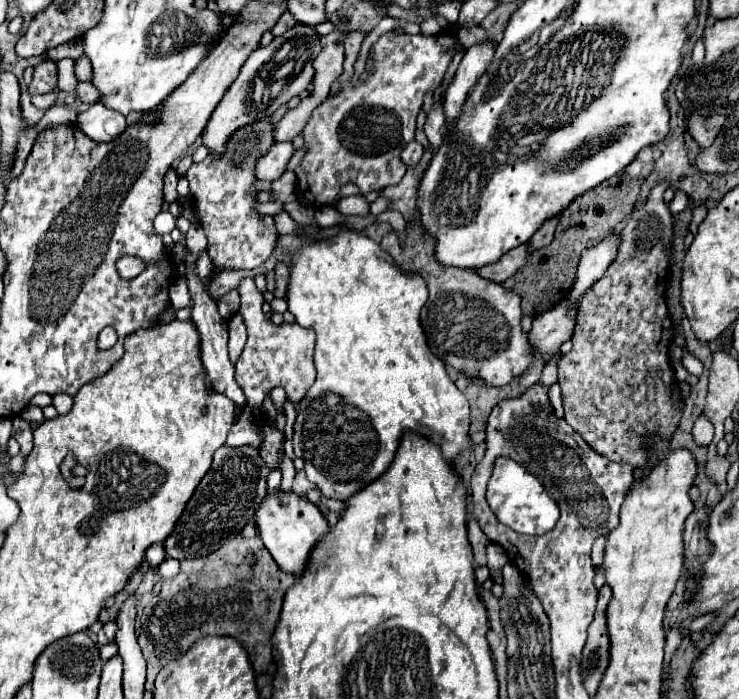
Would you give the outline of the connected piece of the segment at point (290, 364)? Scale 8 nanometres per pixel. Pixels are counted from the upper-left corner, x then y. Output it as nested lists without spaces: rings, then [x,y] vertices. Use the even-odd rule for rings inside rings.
[[[243,277],[239,283],[239,295],[241,295],[241,307],[239,313],[245,319],[249,339],[247,345],[235,365],[235,381],[243,389],[247,397],[247,407],[259,409],[263,397],[273,387],[283,387],[289,395],[289,399],[297,405],[301,395],[313,385],[315,379],[315,367],[313,367],[313,347],[315,347],[315,335],[309,329],[301,329],[297,323],[289,325],[283,323],[275,327],[273,323],[263,325],[263,295],[255,287],[251,277]],[[263,355],[265,355],[265,381],[263,381]]]

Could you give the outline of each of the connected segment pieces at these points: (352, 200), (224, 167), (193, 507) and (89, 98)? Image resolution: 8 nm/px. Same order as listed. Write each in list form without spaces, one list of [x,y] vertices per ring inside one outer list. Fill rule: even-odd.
[[[353,195],[353,197],[339,199],[335,209],[341,215],[367,215],[369,213],[369,203],[361,195]]]
[[[269,119],[257,121],[249,127],[243,127],[229,139],[225,155],[221,159],[213,159],[207,155],[205,161],[191,165],[187,171],[187,181],[191,187],[191,197],[197,209],[197,219],[209,241],[209,255],[213,259],[213,267],[217,269],[253,269],[267,261],[267,257],[275,249],[277,231],[273,217],[255,215],[253,207],[257,205],[257,191],[253,183],[253,163],[269,151],[273,145],[273,125]]]
[[[251,445],[245,447],[221,447],[213,455],[211,469],[197,485],[197,491],[187,501],[185,511],[181,513],[175,529],[165,539],[165,553],[173,559],[195,559],[205,557],[217,547],[229,543],[235,539],[245,523],[253,519],[253,511],[257,509],[257,503],[267,493],[267,475],[269,467],[265,467],[265,461],[259,457],[259,451]]]
[[[79,81],[75,93],[77,93],[77,97],[79,97],[83,103],[89,103],[89,105],[97,103],[97,89],[95,89],[89,81]]]

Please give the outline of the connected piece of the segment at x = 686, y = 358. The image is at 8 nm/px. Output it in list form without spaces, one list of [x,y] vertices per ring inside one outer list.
[[[683,351],[683,367],[685,367],[691,375],[701,375],[701,371],[703,371],[701,361],[699,361],[691,351]]]

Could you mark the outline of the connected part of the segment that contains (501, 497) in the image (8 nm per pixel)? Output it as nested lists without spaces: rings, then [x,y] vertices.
[[[497,461],[497,467],[493,469],[493,475],[487,487],[487,501],[503,525],[527,535],[547,533],[560,516],[557,503],[553,503],[553,499],[545,493],[545,487],[539,483],[539,479],[527,473],[525,467],[513,461]]]

